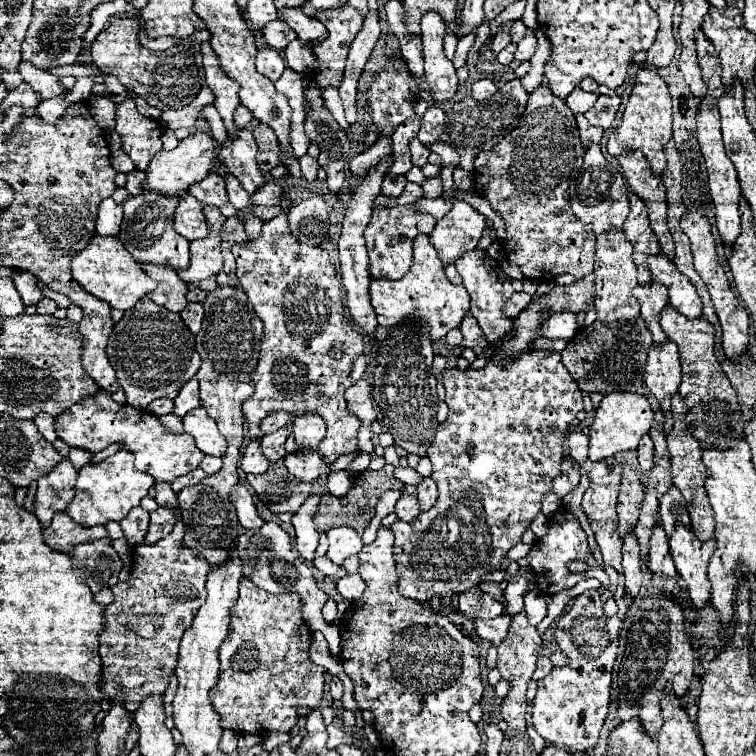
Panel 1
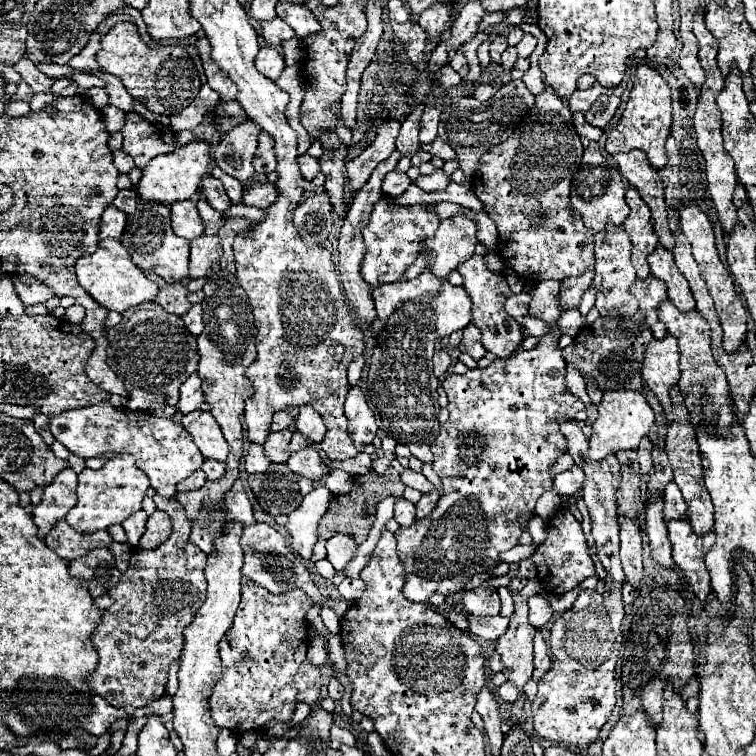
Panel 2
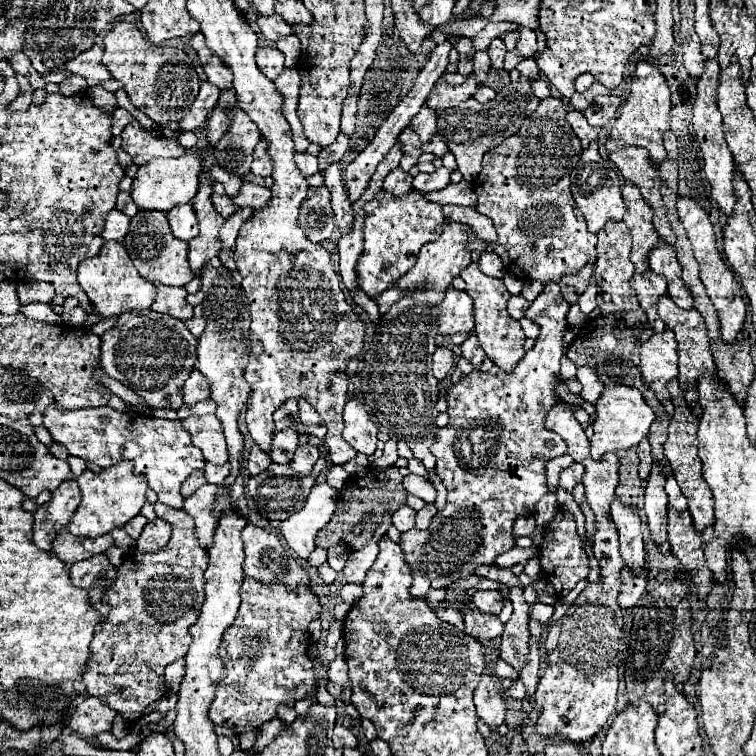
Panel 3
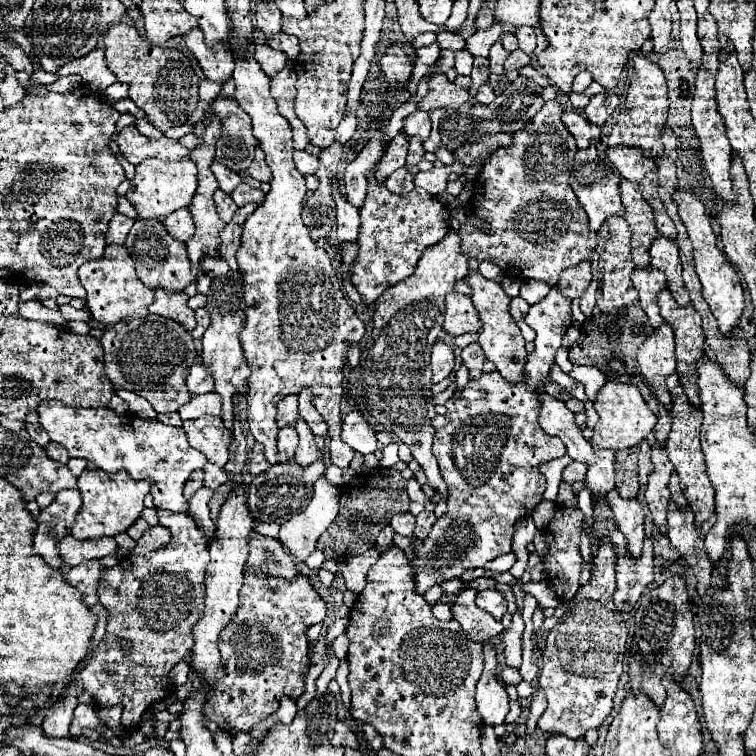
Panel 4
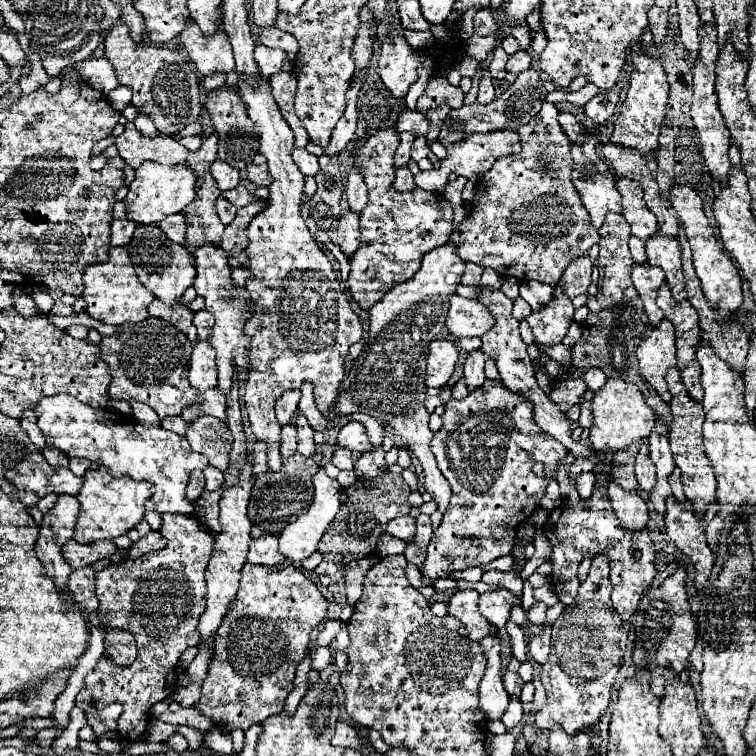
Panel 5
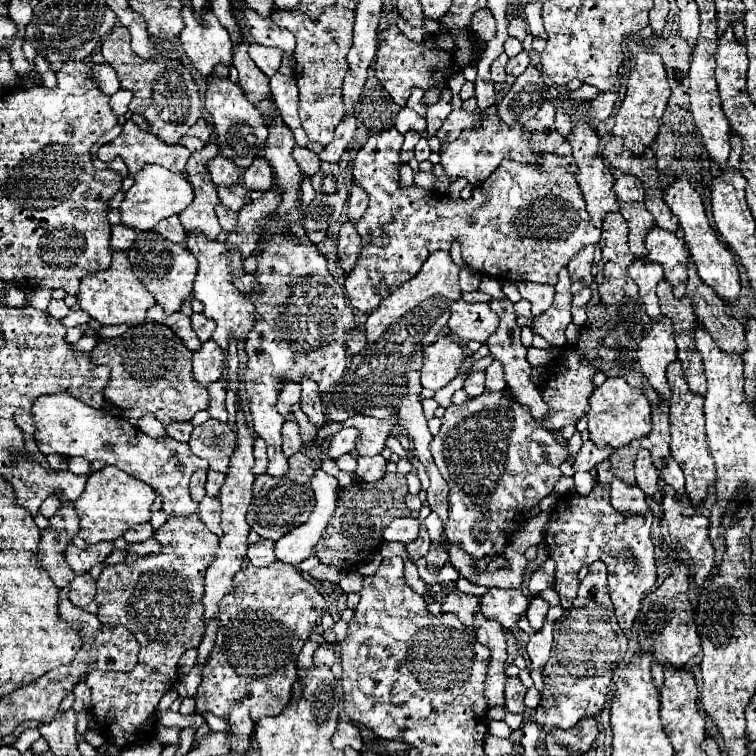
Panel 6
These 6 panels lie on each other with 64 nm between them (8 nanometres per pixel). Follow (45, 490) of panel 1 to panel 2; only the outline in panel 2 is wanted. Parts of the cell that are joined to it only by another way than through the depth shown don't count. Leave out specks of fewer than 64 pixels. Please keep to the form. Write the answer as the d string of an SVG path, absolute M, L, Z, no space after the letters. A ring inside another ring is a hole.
M66 468L62 474L58 474L58 480L54 480L50 486L44 486L44 498L38 506L34 506L32 514L38 528L38 538L44 540L56 522L66 518L68 510L76 502L76 474L72 468Z

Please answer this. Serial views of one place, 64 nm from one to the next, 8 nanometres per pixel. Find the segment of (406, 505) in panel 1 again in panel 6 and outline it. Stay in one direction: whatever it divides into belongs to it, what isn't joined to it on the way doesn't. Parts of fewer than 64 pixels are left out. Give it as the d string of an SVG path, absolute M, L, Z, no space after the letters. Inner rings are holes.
M398 518L392 520L392 524L384 530L382 540L384 542L402 542L402 544L410 544L418 538L420 532L420 524L414 518Z

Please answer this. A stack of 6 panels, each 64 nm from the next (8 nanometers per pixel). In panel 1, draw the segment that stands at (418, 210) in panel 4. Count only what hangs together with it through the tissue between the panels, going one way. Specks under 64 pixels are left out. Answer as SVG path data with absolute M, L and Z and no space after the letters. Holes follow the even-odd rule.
M414 204L408 206L376 206L370 224L364 230L364 240L368 248L368 272L370 278L384 278L384 280L400 280L412 266L412 242L418 234L430 234L436 226L436 218L430 214L420 212Z

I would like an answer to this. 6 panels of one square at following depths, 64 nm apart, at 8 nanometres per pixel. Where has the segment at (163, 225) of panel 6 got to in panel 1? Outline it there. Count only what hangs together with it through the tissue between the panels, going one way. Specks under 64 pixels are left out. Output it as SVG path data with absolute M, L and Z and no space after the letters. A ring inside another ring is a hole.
M192 194L182 198L182 202L176 206L174 230L178 234L182 234L186 240L206 238L208 226L206 226L204 214L202 214L202 204Z

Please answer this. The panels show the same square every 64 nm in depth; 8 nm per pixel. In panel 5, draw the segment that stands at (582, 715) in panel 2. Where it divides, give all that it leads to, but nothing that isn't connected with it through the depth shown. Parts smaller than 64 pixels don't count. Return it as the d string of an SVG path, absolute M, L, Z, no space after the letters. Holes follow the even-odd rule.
M548 658L540 676L546 688L546 706L536 712L536 726L540 730L548 730L552 724L560 724L568 734L576 734L580 728L592 726L608 708L616 674L618 670L610 670L610 674L602 674L602 678L570 678L570 674L558 666L558 658Z

